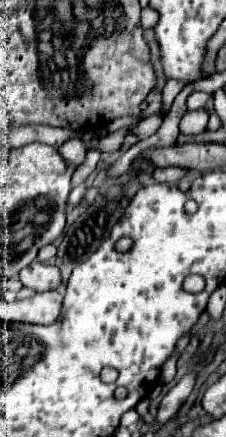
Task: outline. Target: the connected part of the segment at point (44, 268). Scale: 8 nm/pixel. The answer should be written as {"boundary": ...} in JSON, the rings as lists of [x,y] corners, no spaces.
{"boundary":[[[34,261],[26,269],[22,269],[20,281],[22,281],[24,287],[34,289],[36,293],[52,291],[52,289],[58,289],[62,285],[60,269],[56,265],[44,265],[40,261]]]}

